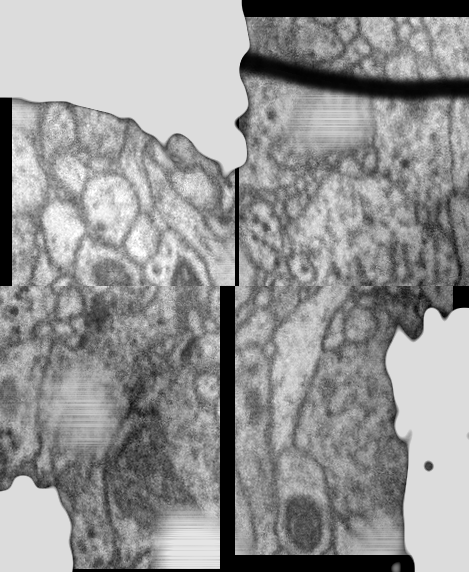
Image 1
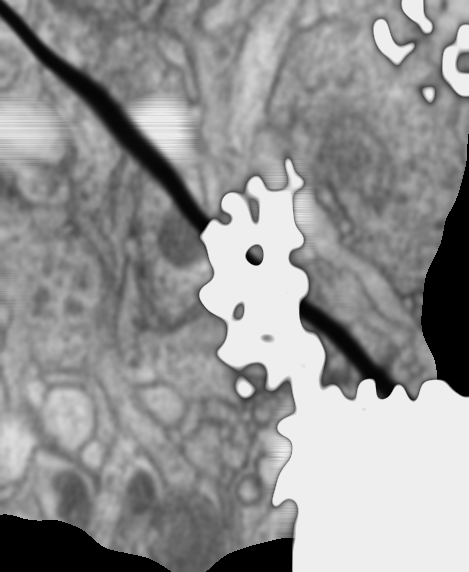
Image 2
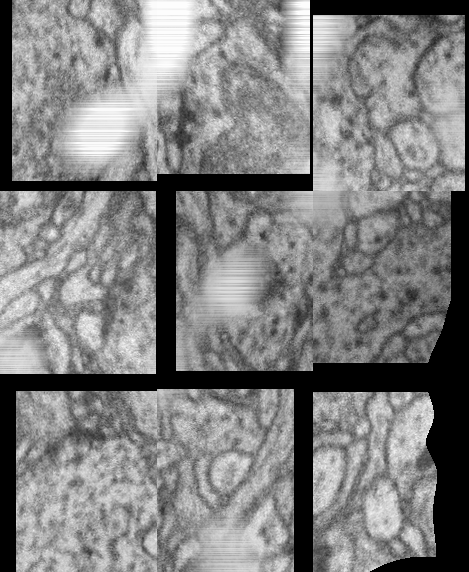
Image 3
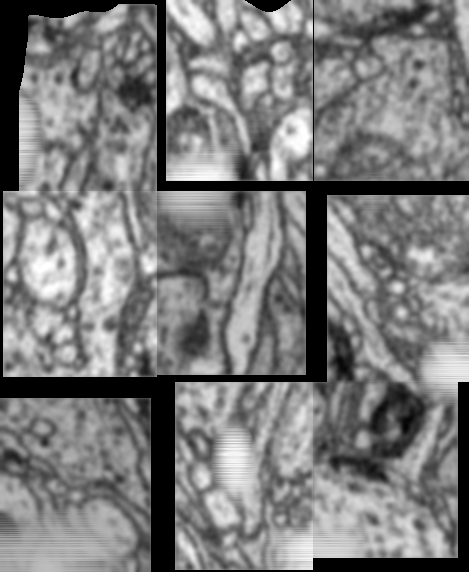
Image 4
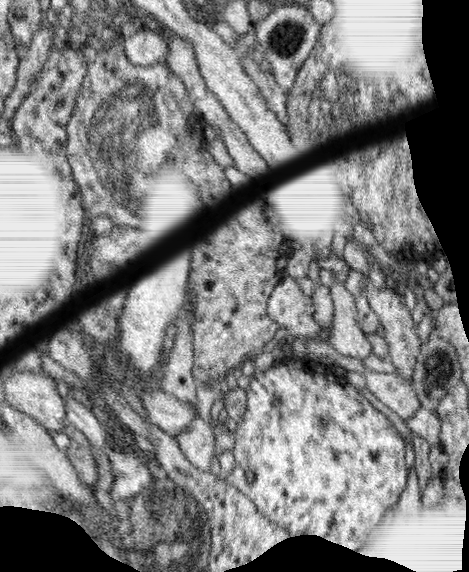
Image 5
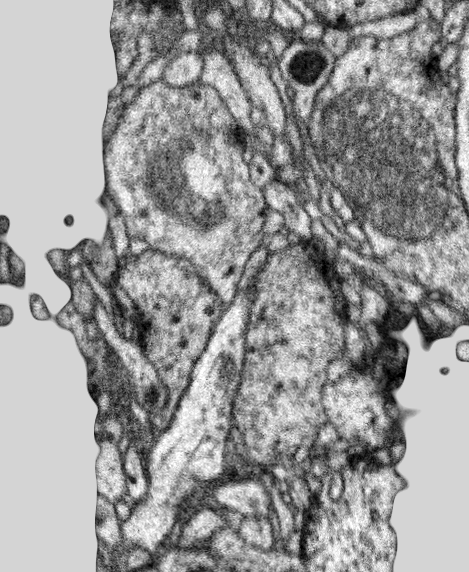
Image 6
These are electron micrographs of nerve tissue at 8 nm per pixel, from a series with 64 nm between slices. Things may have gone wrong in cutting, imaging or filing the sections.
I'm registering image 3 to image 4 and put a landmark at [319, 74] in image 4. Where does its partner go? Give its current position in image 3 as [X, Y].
[119, 7]

